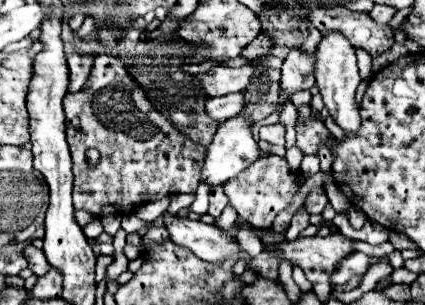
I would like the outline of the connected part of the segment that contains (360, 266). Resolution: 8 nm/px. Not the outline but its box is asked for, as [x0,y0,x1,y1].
[332,252,368,286]

